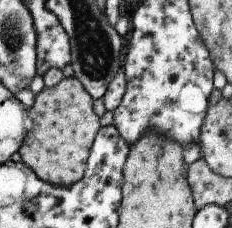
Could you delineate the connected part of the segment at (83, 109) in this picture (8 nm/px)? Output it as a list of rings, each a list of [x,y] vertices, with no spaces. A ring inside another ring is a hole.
[[[63,76],[55,86],[44,86],[40,92],[34,95],[33,104],[26,111],[25,140],[18,148],[18,153],[21,162],[29,167],[38,179],[54,185],[69,186],[84,175],[86,158],[100,127],[98,116],[92,109],[92,101],[93,99],[85,92],[83,85],[73,76]]]

